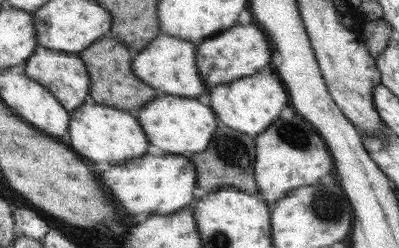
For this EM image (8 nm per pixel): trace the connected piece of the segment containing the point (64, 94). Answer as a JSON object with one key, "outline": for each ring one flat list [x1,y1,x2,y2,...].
{"outline":[[38,45,34,55,25,63,26,75,44,86,69,111,79,108,90,98,91,75,77,53,66,53]]}

